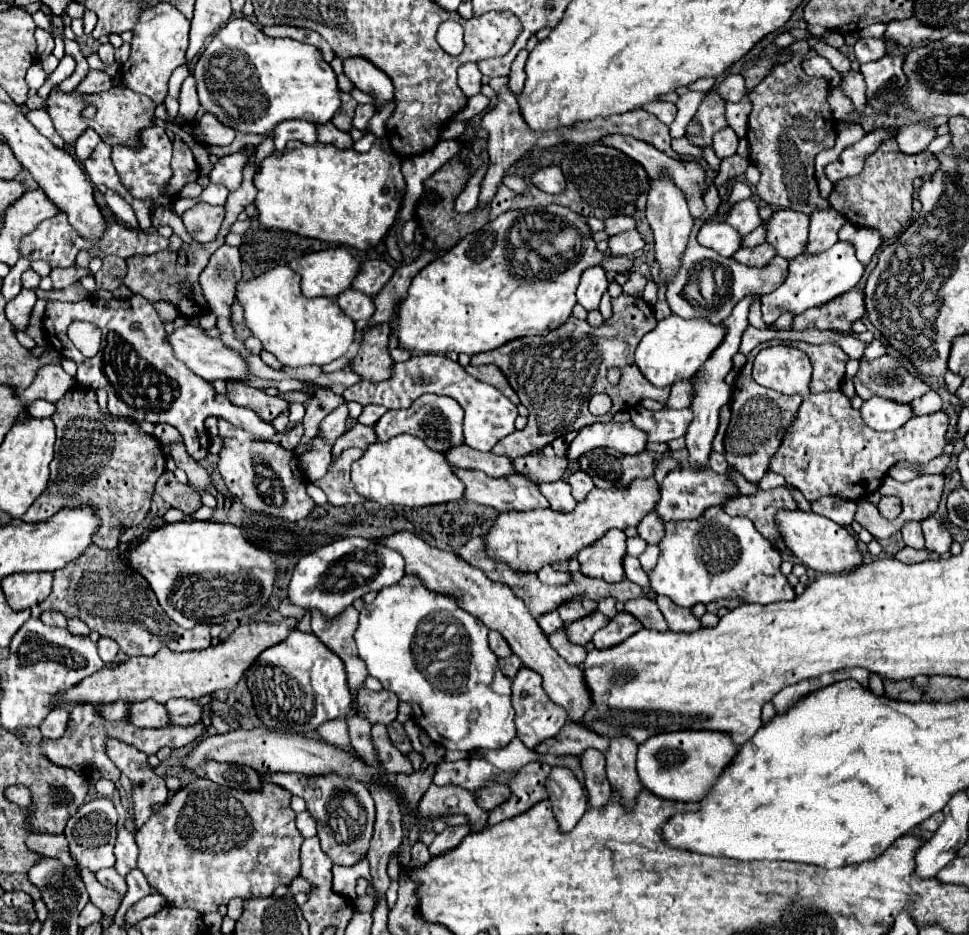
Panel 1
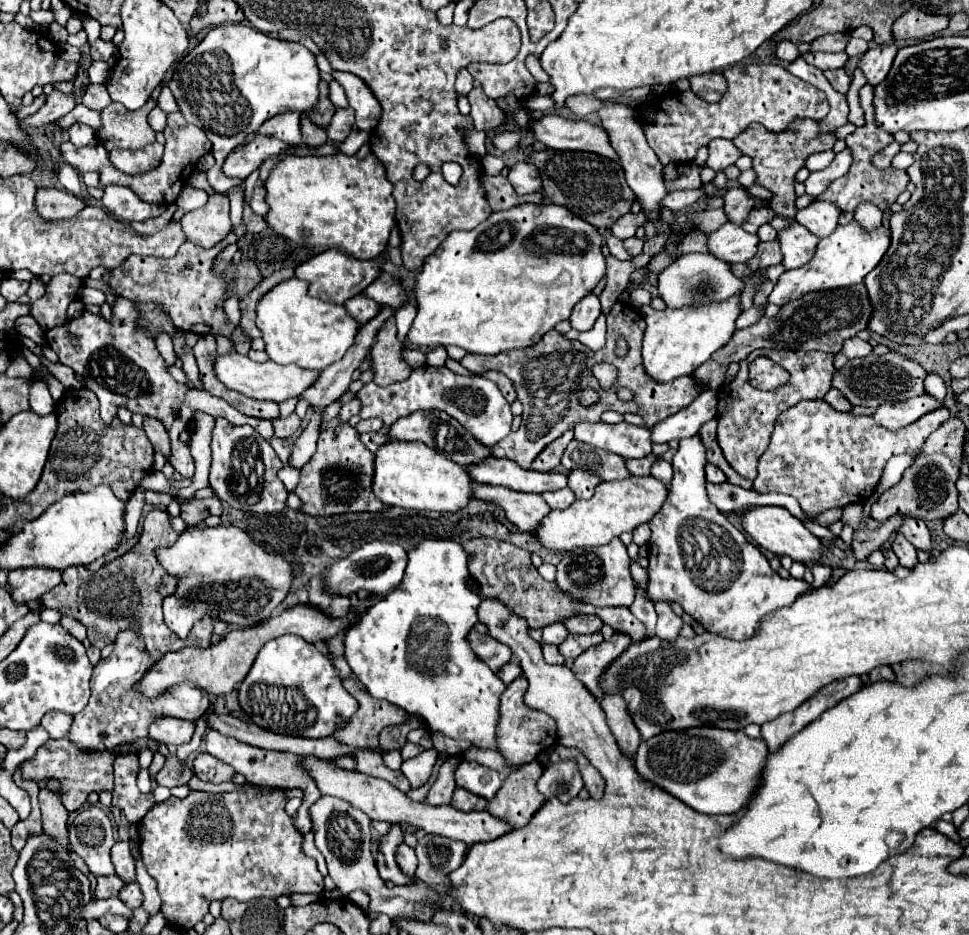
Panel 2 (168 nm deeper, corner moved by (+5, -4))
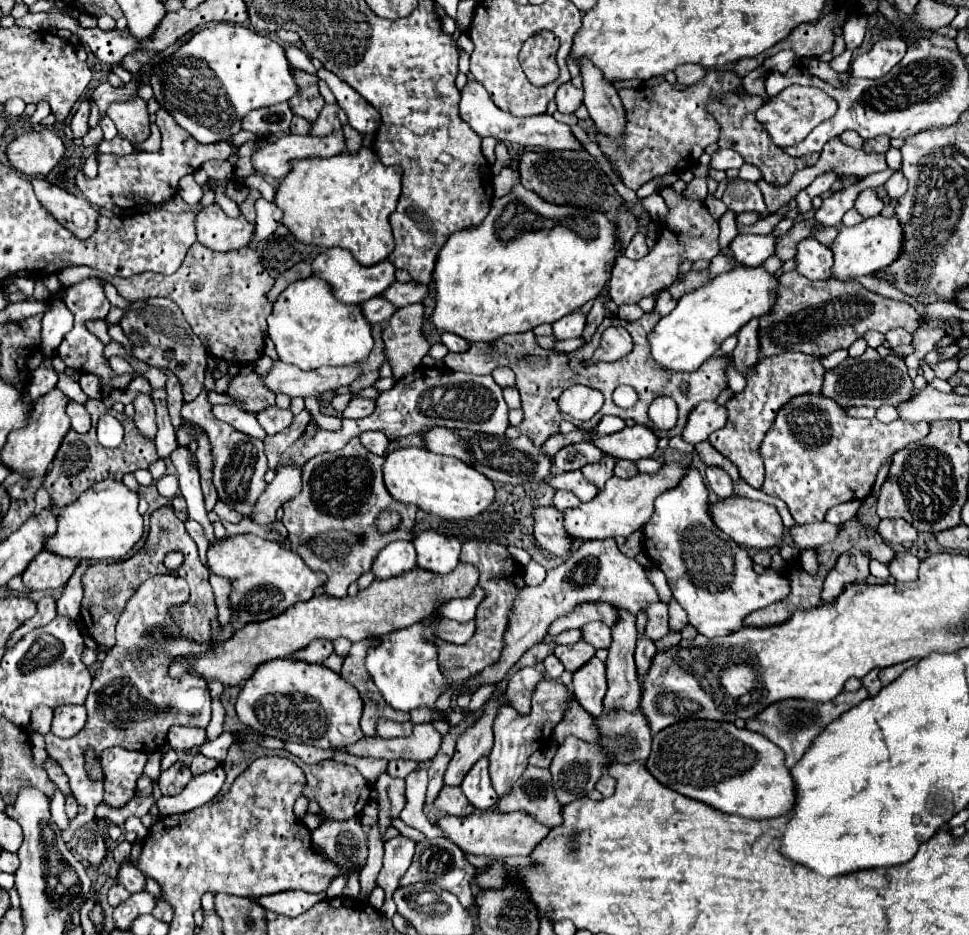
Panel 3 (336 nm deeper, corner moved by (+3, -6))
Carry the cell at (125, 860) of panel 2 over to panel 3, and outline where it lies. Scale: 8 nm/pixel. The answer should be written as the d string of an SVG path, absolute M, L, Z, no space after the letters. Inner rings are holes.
M123 861L119 867L119 875L117 875L119 883L129 891L129 893L137 893L143 891L145 887L145 875L129 861Z

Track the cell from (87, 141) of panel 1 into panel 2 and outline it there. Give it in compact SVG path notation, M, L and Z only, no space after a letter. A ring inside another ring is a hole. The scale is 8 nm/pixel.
M75 123L69 127L69 141L75 145L75 147L83 147L83 145L89 145L91 141L95 139L95 131L87 125L81 125L81 123Z

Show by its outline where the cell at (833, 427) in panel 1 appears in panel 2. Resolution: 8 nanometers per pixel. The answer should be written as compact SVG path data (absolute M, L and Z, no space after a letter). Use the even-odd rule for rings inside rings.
M823 399L799 401L795 407L779 415L771 443L761 457L753 489L757 493L777 491L793 495L809 517L817 517L833 507L845 507L857 501L863 503L873 495L885 463L893 455L915 455L927 435L947 419L949 411L941 407L903 429L889 431L877 425L873 417L835 411Z

